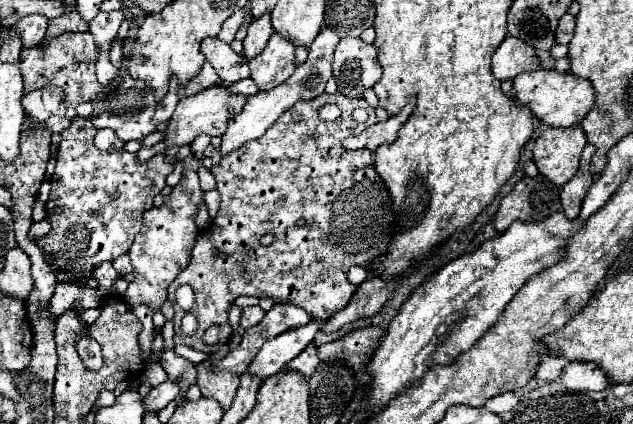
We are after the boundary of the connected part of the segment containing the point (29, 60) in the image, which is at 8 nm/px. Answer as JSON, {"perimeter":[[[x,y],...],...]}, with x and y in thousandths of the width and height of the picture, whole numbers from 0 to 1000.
{"perimeter":[[[103,75],[90,90],[84,90],[84,99],[77,99],[77,108],[62,104],[62,108],[49,108],[49,113],[36,113],[33,175],[36,175],[36,193],[39,193],[39,217],[87,198],[103,212],[106,250],[118,255],[125,241],[144,241],[163,212],[150,179],[153,132],[156,132],[156,113],[141,75],[131,75],[131,80],[128,75]]]}

